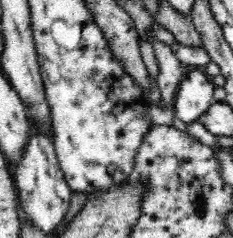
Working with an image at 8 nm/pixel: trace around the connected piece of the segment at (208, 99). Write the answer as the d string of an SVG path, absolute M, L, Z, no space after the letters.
M203 68L185 75L176 92L173 106L178 119L186 124L197 121L200 115L217 102L214 99L214 88L211 77Z

